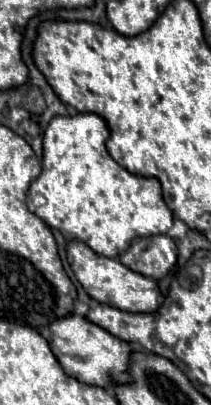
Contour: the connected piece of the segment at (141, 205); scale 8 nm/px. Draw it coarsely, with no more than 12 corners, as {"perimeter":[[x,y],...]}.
{"perimeter":[[96,113],[54,117],[26,203],[104,257],[168,233],[158,179],[106,151]]}

